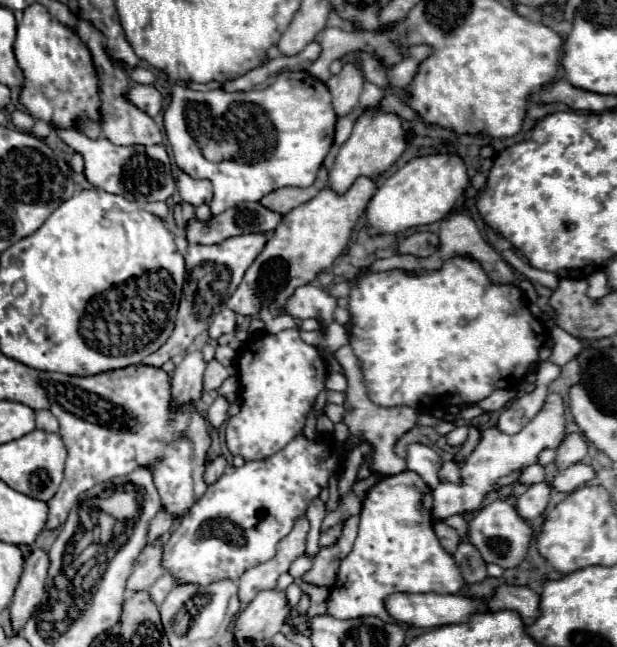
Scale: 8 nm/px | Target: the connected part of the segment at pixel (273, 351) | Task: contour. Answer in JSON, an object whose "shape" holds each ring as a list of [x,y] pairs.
{"shape":[[[286,329],[250,341],[236,359],[236,369],[240,369],[238,381],[242,405],[240,413],[230,417],[226,445],[232,455],[242,455],[246,461],[270,457],[284,449],[302,431],[316,395],[324,389],[328,377],[326,361],[314,345],[300,339],[298,331]]]}

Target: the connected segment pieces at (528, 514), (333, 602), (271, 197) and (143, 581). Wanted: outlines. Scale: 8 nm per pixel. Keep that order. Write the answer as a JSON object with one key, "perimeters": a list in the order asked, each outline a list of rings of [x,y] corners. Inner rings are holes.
{"perimeters":[[[[538,483],[532,485],[524,495],[516,499],[516,511],[524,521],[536,519],[548,505],[550,497],[550,485],[548,483]]],[[[414,471],[390,475],[380,479],[362,503],[360,529],[348,557],[340,561],[336,583],[330,587],[326,615],[336,619],[378,617],[392,623],[386,609],[386,597],[392,593],[458,593],[464,585],[462,573],[450,553],[446,553],[432,527],[432,489]]],[[[322,167],[320,173],[318,173],[318,177],[316,177],[316,183],[314,183],[312,187],[306,187],[306,189],[284,187],[284,189],[280,189],[280,191],[268,193],[264,199],[260,199],[260,203],[262,203],[264,207],[268,207],[270,211],[276,211],[276,213],[284,215],[284,213],[292,211],[294,207],[310,201],[320,189],[326,187],[326,181],[328,181],[328,173],[326,173],[326,169]]],[[[148,543],[144,551],[140,551],[140,557],[136,559],[136,571],[128,579],[128,589],[148,589],[156,579],[166,573],[166,569],[162,567],[162,551],[162,543]]]]}

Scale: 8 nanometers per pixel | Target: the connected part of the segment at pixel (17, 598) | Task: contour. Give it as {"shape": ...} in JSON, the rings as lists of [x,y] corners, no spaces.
{"shape":[[[32,549],[30,557],[26,559],[20,583],[16,587],[12,605],[10,605],[10,617],[12,625],[16,629],[22,629],[26,619],[32,615],[36,605],[40,603],[44,595],[44,583],[50,567],[50,557],[44,549]]]}

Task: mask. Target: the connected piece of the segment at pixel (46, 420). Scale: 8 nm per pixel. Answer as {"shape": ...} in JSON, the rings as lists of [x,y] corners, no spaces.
{"shape":[[[36,411],[36,427],[48,433],[58,433],[58,419],[50,411]]]}

